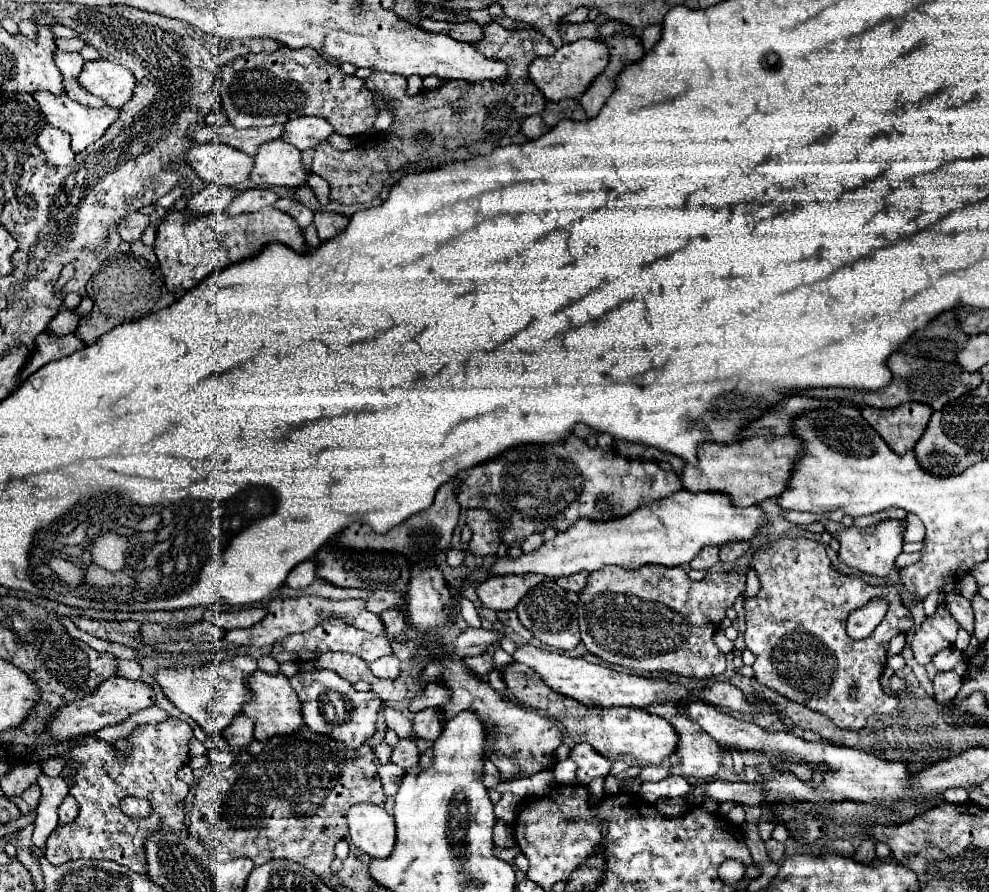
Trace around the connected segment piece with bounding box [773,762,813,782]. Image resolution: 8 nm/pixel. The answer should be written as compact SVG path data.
M781 762L780 764L773 764L779 770L792 770L796 774L796 778L802 782L810 782L812 780L813 772L810 772L806 766L791 762Z

